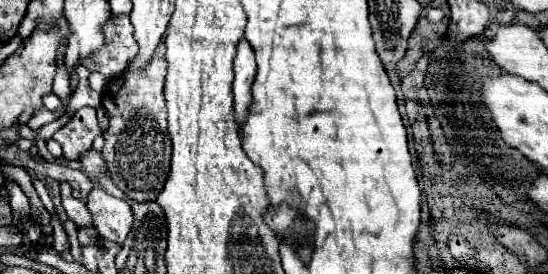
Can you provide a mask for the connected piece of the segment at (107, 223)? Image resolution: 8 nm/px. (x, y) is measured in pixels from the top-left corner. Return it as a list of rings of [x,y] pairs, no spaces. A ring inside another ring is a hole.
[[[96,185],[86,197],[86,205],[88,205],[90,213],[94,215],[96,231],[104,239],[122,245],[126,241],[126,237],[132,229],[132,221],[134,221],[128,201],[118,199],[118,197],[110,195],[106,189],[100,189],[100,185]]]

